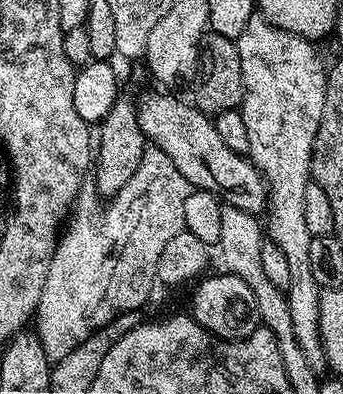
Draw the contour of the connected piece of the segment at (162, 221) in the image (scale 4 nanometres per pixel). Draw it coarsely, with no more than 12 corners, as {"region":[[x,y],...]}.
{"region":[[159,147],[66,230],[33,321],[68,356],[156,286],[191,183]]}

